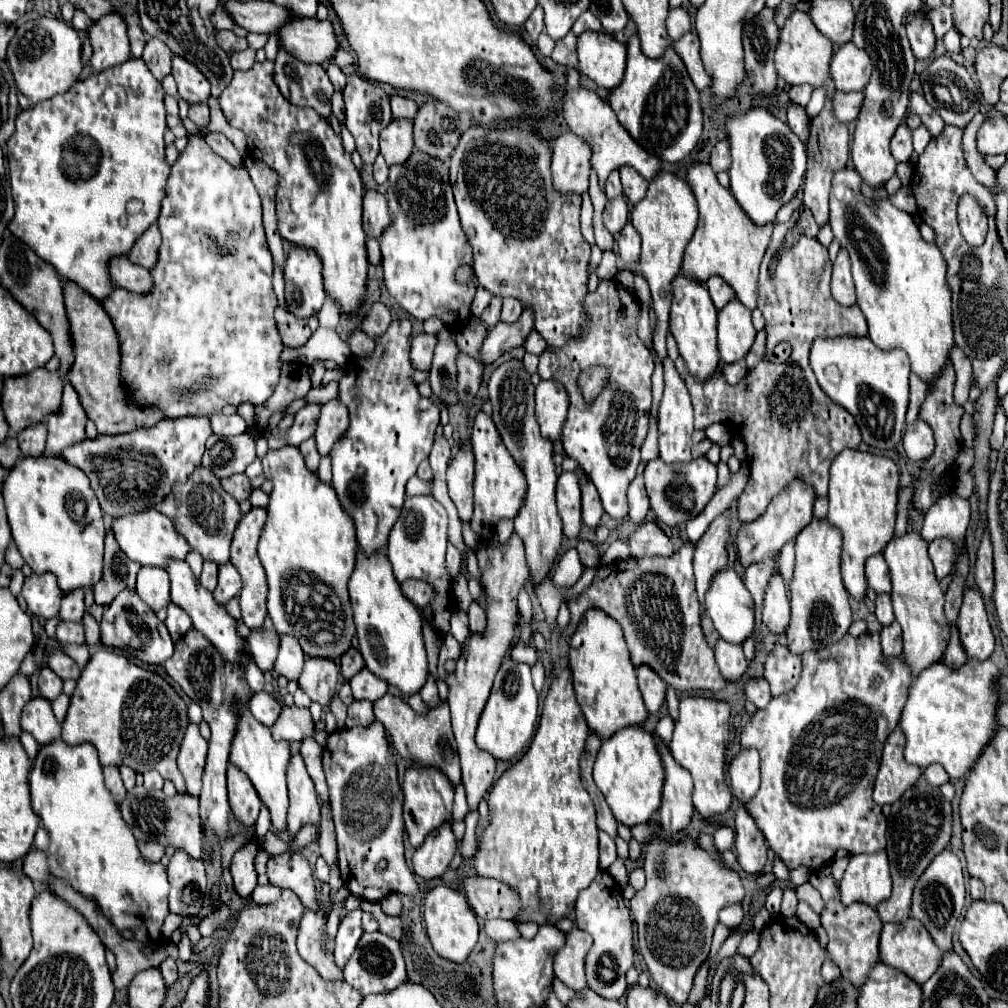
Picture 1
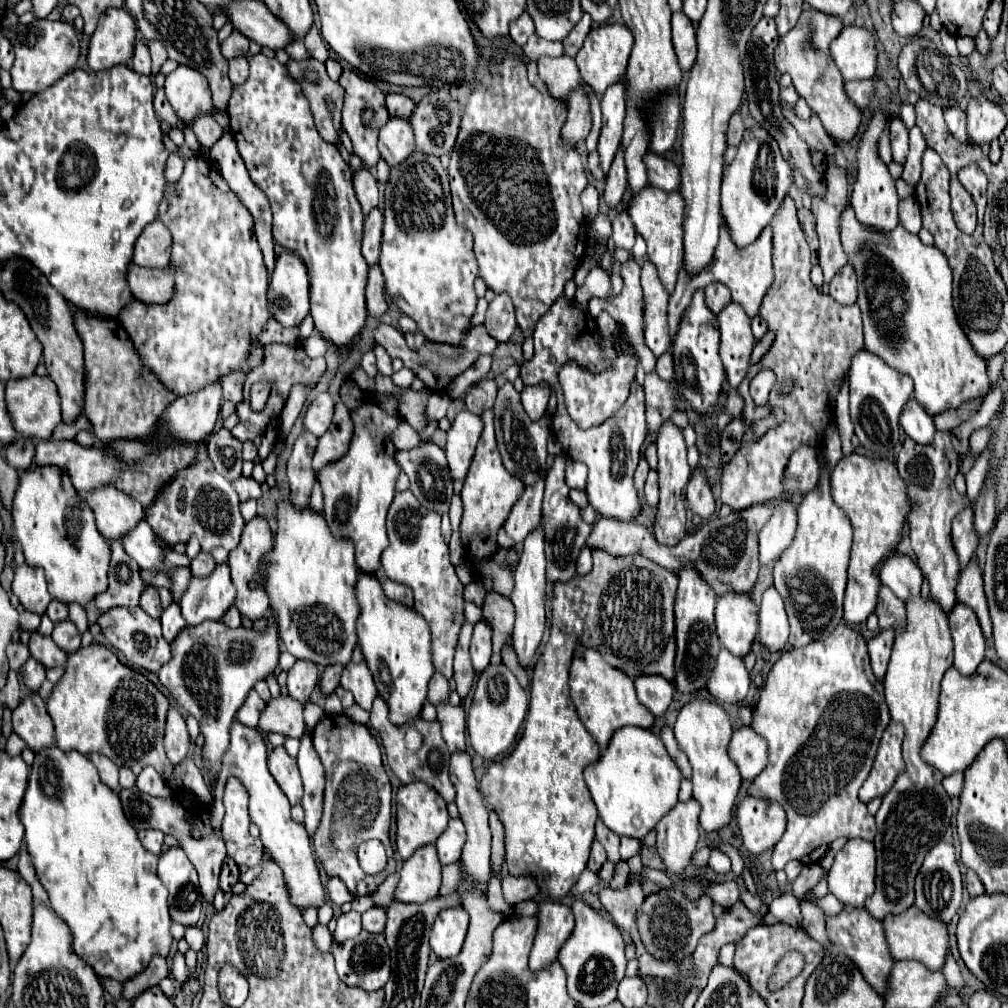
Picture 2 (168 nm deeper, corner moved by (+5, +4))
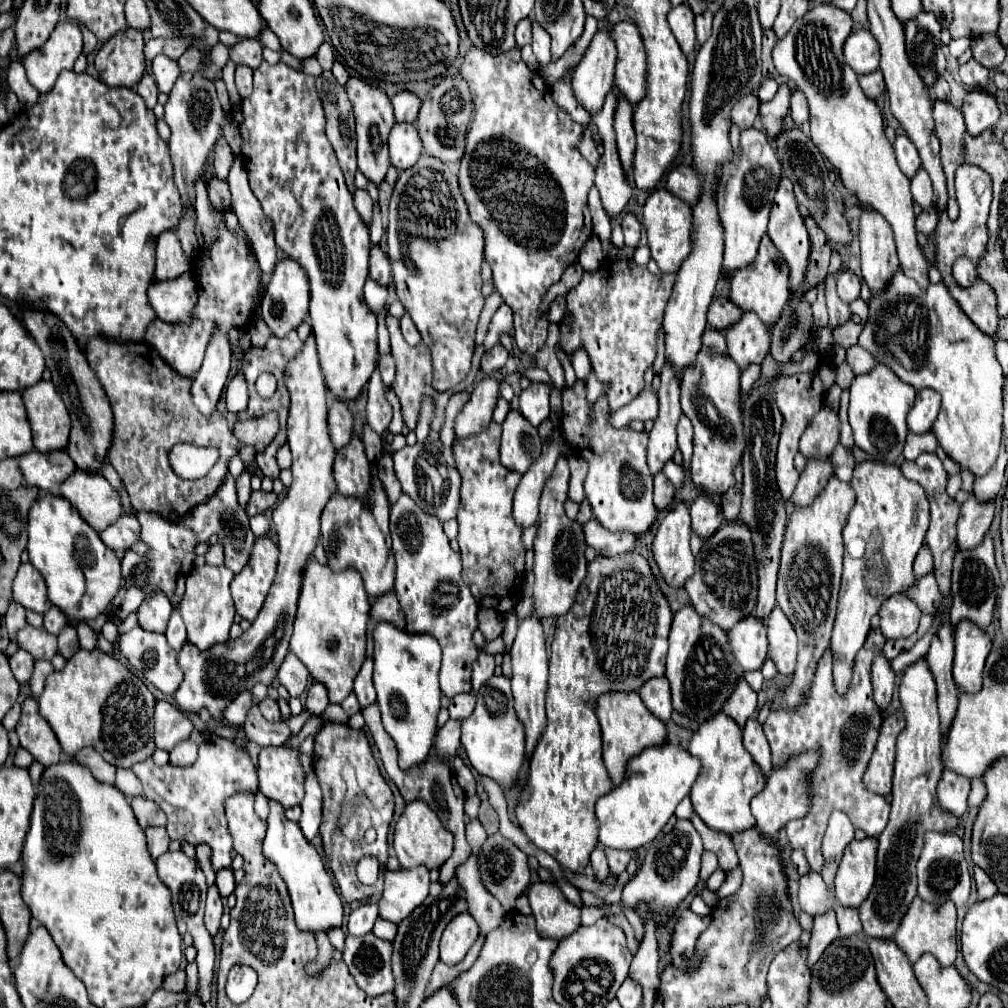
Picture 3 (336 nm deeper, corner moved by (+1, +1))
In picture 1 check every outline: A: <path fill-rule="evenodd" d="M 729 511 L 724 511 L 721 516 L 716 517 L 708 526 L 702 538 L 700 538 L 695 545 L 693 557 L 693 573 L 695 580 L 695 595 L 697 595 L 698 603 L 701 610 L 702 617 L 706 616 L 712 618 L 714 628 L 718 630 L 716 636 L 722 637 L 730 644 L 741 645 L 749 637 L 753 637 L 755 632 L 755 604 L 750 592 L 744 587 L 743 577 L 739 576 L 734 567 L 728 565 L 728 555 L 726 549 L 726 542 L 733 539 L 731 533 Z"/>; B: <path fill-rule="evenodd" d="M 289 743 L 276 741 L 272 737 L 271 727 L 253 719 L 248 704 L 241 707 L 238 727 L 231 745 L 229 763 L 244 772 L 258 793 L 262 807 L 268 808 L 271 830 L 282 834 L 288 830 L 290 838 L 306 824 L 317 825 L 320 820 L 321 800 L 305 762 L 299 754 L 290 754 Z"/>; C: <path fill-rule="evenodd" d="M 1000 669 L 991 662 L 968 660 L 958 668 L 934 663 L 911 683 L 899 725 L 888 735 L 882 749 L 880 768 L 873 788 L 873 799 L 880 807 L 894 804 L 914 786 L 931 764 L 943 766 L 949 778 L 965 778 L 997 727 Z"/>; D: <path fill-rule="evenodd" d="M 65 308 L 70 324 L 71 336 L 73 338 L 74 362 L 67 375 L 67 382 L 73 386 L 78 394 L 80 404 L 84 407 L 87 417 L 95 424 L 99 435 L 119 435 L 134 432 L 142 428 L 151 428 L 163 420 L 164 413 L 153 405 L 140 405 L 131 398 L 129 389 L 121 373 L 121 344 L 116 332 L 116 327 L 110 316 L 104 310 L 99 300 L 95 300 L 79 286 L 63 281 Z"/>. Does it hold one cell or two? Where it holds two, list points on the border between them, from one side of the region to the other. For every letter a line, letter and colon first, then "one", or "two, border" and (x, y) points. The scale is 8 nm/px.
A: two, border (728, 566), (723, 568), (713, 578), (704, 596), (706, 615)
B: two, border (291, 754), (285, 770), (288, 794), (287, 827)
C: two, border (899, 725), (905, 735), (904, 758), (908, 762), (918, 765), (923, 770)
D: one

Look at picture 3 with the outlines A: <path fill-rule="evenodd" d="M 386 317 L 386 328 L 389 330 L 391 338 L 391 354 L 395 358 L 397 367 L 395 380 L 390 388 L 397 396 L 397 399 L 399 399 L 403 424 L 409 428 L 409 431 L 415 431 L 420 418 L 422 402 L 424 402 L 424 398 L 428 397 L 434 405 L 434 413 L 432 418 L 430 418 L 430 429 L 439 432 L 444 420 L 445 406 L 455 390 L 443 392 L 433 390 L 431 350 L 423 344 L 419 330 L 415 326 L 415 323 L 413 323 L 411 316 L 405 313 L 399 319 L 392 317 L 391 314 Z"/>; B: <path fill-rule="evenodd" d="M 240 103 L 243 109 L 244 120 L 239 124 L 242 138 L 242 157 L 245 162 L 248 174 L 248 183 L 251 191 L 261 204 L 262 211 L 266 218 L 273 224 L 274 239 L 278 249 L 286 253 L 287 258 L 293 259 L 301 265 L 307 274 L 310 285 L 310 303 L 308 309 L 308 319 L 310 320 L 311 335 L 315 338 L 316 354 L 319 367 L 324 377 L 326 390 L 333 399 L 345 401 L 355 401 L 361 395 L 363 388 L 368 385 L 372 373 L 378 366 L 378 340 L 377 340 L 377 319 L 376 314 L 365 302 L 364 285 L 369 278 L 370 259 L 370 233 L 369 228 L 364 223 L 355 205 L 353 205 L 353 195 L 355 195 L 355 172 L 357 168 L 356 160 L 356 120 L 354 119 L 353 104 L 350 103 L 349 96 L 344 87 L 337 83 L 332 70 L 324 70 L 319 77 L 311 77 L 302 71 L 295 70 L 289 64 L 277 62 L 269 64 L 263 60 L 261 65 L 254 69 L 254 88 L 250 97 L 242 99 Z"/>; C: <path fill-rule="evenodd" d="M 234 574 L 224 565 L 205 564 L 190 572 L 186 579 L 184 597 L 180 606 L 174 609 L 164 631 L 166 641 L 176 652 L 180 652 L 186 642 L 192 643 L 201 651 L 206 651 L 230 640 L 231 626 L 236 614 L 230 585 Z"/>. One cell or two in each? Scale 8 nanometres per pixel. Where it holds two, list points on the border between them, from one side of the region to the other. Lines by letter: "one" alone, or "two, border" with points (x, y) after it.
A: two, border (399, 319), (402, 337), (412, 345), (421, 342)
B: two, border (316, 78), (315, 89), (325, 116), (325, 135), (336, 157), (344, 183), (352, 196)
C: two, border (178, 608), (177, 610), (185, 627), (187, 641)

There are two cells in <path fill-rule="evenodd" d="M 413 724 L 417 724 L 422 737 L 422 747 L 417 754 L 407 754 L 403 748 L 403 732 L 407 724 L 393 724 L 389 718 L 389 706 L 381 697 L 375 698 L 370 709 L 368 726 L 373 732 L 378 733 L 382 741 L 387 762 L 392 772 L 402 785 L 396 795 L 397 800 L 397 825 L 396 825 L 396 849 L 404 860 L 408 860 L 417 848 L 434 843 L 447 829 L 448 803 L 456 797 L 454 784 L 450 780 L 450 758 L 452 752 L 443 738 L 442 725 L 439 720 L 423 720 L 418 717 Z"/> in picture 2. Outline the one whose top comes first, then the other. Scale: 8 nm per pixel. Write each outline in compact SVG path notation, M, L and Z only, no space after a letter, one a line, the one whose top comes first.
M381 697L375 698L370 709L368 726L373 732L378 733L378 736L381 738L387 762L389 762L389 766L395 776L401 780L402 785L407 785L414 781L423 782L425 785L433 788L434 791L437 791L443 800L446 800L448 803L453 802L456 797L456 791L454 784L450 780L449 772L452 752L449 751L449 747L443 738L441 722L439 720L430 722L418 717L413 724L417 724L417 728L419 728L419 732L423 736L422 747L417 754L407 754L407 750L403 748L403 732L405 732L407 724L393 724L389 718L388 704Z
M414 781L407 785L401 785L398 790L396 795L396 849L404 861L408 860L417 848L434 843L447 829L450 817L448 815L448 802L425 783Z

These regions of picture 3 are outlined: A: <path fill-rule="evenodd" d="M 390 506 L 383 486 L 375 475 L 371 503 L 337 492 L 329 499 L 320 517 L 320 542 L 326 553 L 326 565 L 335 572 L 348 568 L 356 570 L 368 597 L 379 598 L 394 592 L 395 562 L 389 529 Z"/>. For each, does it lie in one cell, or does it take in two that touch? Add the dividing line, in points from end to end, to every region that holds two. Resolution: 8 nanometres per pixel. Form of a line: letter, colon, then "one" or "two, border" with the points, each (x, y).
A: one

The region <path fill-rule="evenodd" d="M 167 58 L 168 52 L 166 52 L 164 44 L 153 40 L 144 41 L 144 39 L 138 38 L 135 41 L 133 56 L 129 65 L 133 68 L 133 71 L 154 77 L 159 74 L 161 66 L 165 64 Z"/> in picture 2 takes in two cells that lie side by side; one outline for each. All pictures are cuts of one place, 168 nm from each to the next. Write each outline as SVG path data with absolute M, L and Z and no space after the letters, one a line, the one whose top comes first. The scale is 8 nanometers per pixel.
M136 39L133 56L130 59L129 65L133 68L133 71L140 72L142 75L151 76L152 60L147 41L144 41L144 39Z
M150 40L147 41L147 44L152 60L151 77L154 77L156 74L159 74L159 71L162 68L161 66L167 61L168 52L166 52L166 48L161 42Z

